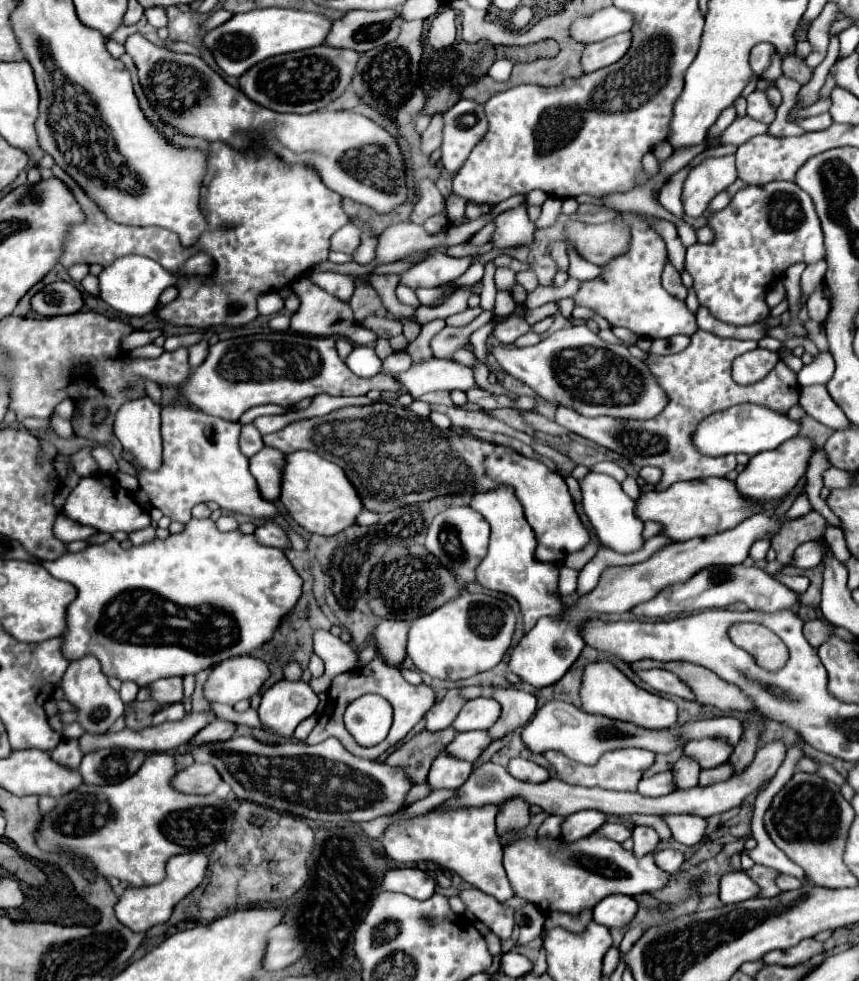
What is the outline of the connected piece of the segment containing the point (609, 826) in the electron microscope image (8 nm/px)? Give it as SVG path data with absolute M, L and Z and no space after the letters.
M606 821L606 823L604 823L596 833L602 835L602 837L606 837L606 839L618 841L618 843L626 841L626 839L632 835L630 829L626 829L624 825L620 825L620 823L610 823L610 821Z

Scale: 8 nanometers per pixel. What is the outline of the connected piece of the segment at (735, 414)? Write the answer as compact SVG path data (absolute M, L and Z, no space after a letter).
M744 403L702 419L692 435L692 443L702 455L708 455L708 457L720 457L730 453L746 453L752 457L760 451L776 449L780 443L792 439L798 433L798 427L800 427L800 421L792 421L786 415L770 411L760 405Z

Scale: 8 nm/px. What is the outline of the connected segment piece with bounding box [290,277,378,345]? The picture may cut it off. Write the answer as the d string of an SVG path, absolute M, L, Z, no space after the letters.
M308 277L298 279L292 285L292 289L300 297L300 309L290 319L290 331L312 335L312 337L346 337L346 339L350 339L352 343L358 343L358 345L368 345L368 343L378 339L378 335L374 331L368 331L366 327L354 325L354 315L352 315L350 305L328 295L322 287L310 283Z

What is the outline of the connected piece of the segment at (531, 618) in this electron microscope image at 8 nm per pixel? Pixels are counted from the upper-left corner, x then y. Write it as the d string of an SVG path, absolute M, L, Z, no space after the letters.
M498 485L496 489L472 495L470 507L478 511L492 529L486 557L476 567L476 579L482 587L498 593L512 595L520 603L524 617L524 629L532 629L540 617L556 617L564 609L558 597L558 567L550 563L538 563L534 557L536 535L528 525L518 497L510 485Z

